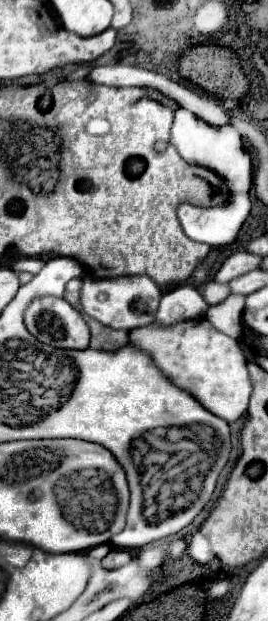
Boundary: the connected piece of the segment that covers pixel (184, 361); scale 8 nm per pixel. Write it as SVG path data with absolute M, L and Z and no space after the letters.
M191 319L175 325L147 325L129 331L129 343L151 355L153 363L183 391L189 391L207 411L225 419L237 421L249 405L251 381L245 365L245 355L239 343L217 331L207 319Z

